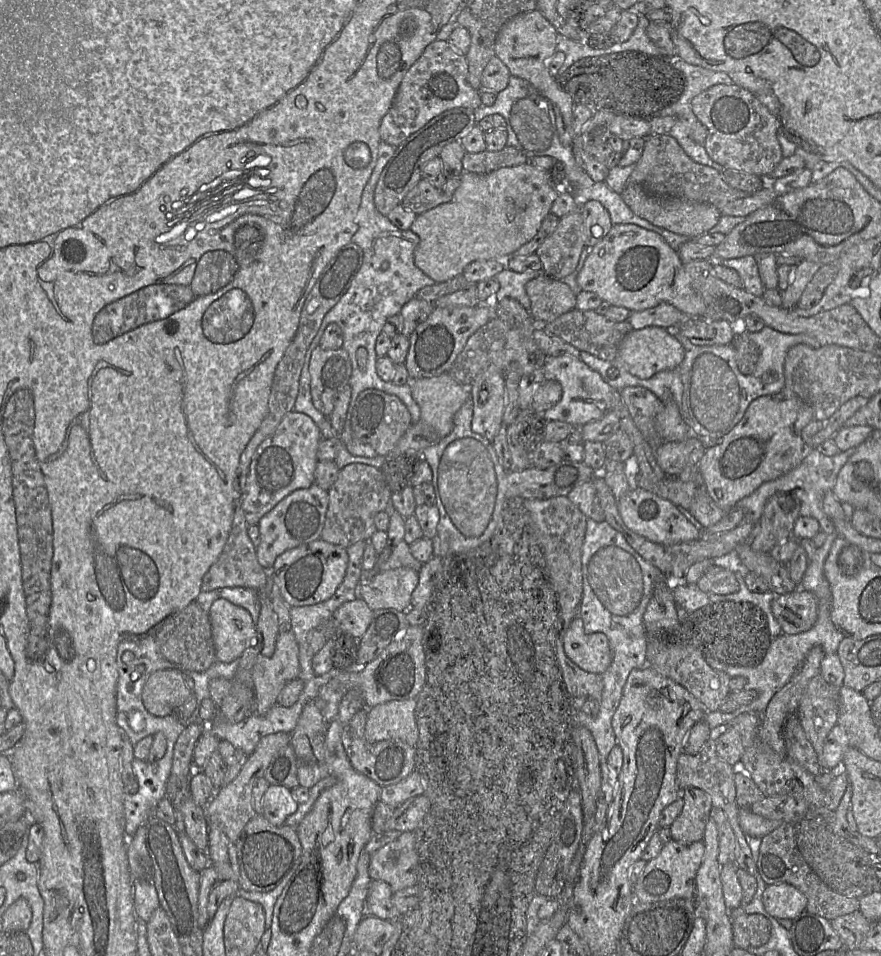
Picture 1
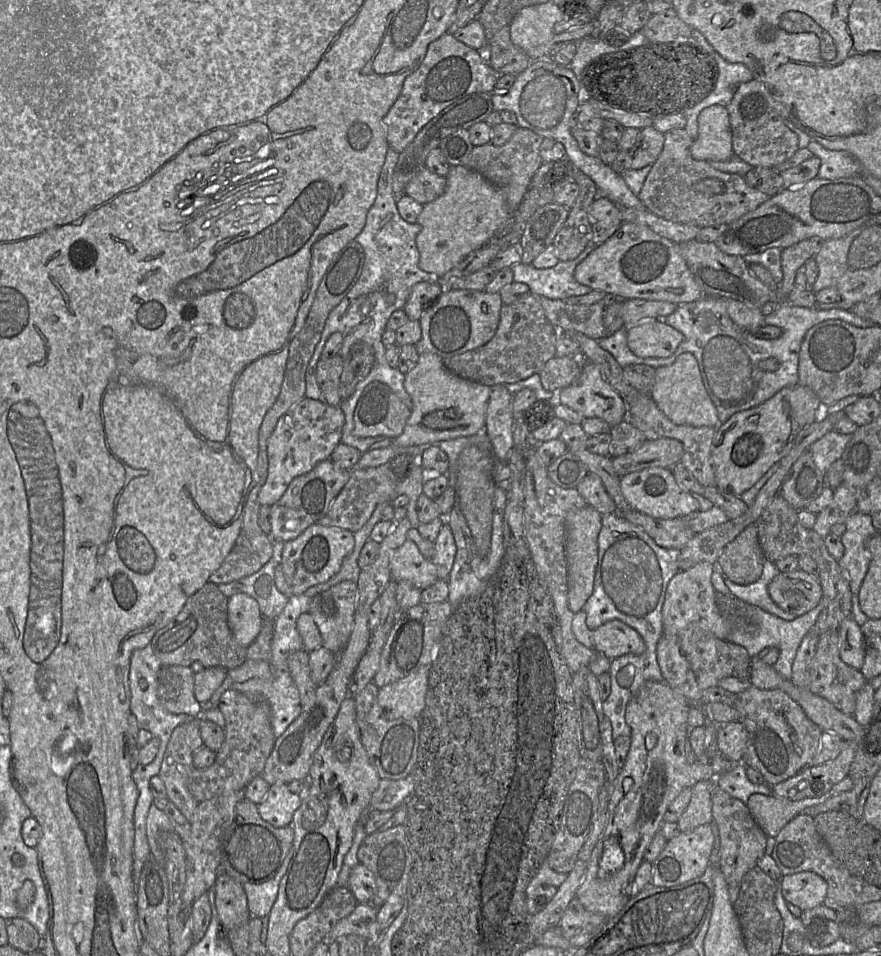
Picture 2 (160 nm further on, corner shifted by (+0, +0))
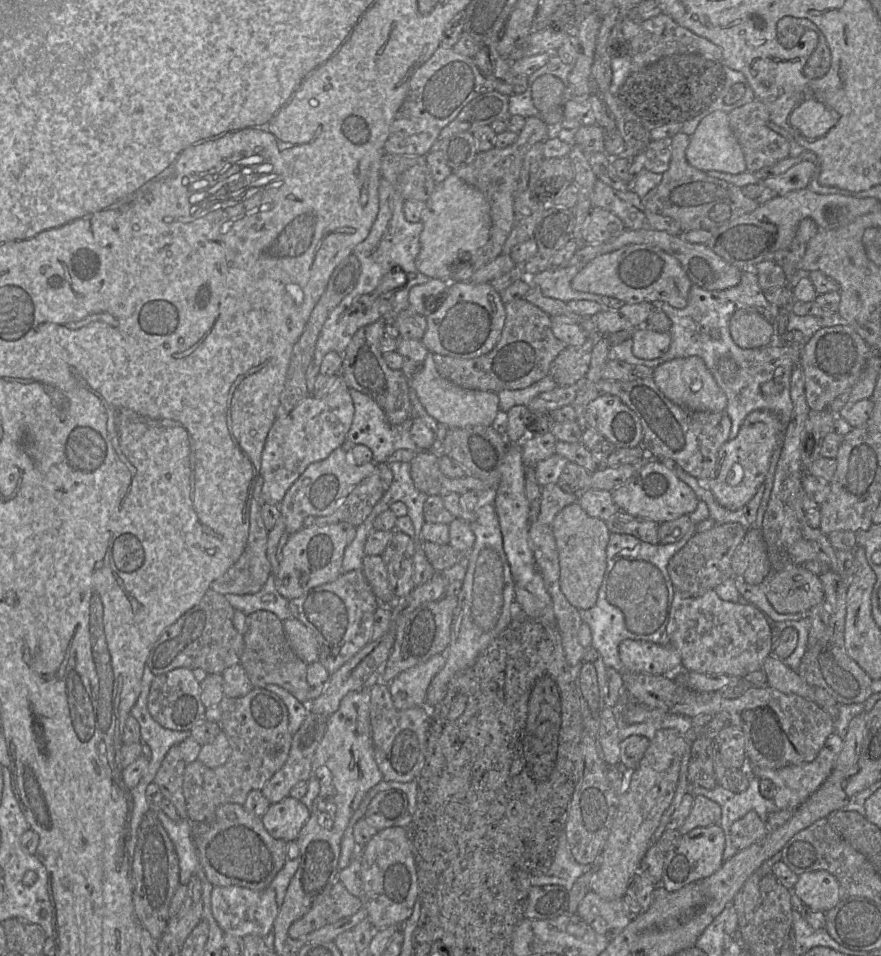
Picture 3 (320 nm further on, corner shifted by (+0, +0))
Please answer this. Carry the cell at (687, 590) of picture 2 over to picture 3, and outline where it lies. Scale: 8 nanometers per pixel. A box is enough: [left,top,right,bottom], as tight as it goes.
[665,590,773,677]

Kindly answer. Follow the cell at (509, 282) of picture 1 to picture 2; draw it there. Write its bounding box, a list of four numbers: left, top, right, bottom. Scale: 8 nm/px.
[511,243,596,301]

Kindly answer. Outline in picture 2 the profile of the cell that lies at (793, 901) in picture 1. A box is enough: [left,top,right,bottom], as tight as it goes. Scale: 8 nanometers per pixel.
[778,871,828,911]

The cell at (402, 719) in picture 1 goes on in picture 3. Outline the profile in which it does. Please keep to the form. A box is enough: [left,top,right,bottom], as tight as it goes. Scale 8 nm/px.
[388,654,445,710]

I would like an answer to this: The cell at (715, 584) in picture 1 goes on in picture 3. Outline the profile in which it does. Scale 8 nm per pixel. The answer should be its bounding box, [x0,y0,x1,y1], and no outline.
[731,528,771,585]

